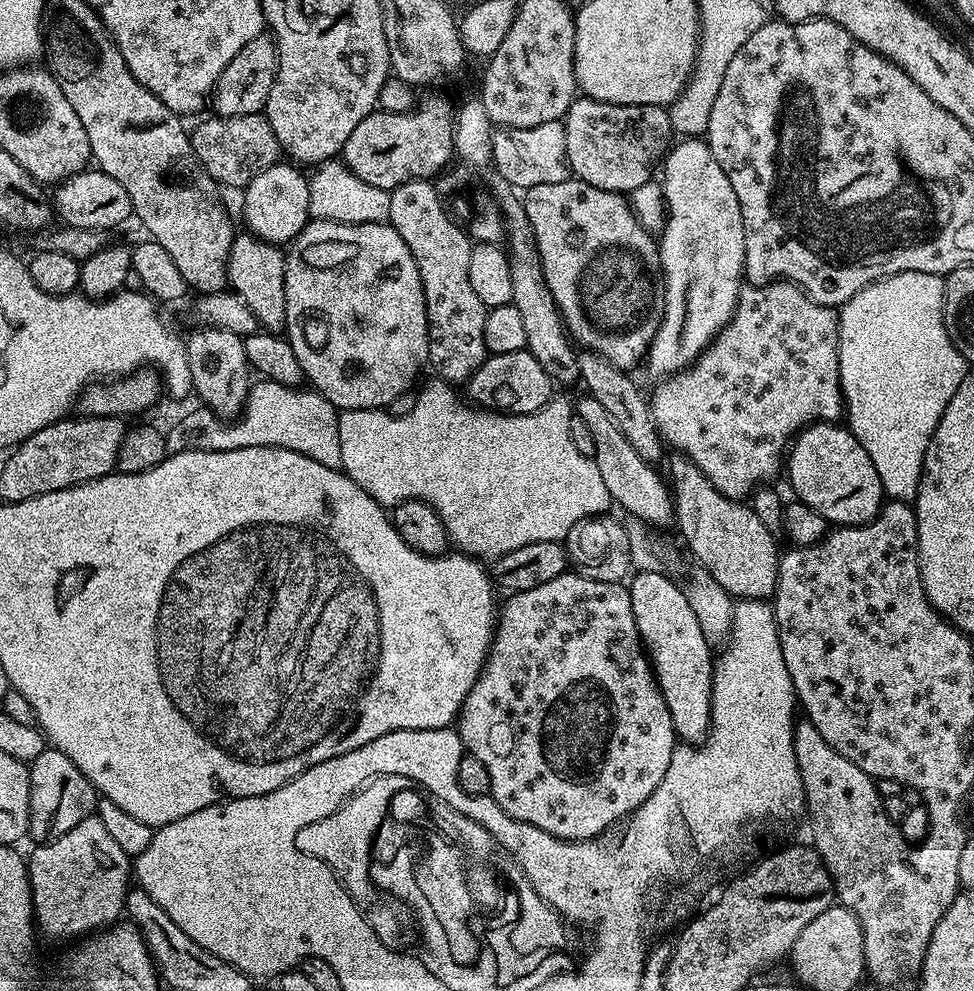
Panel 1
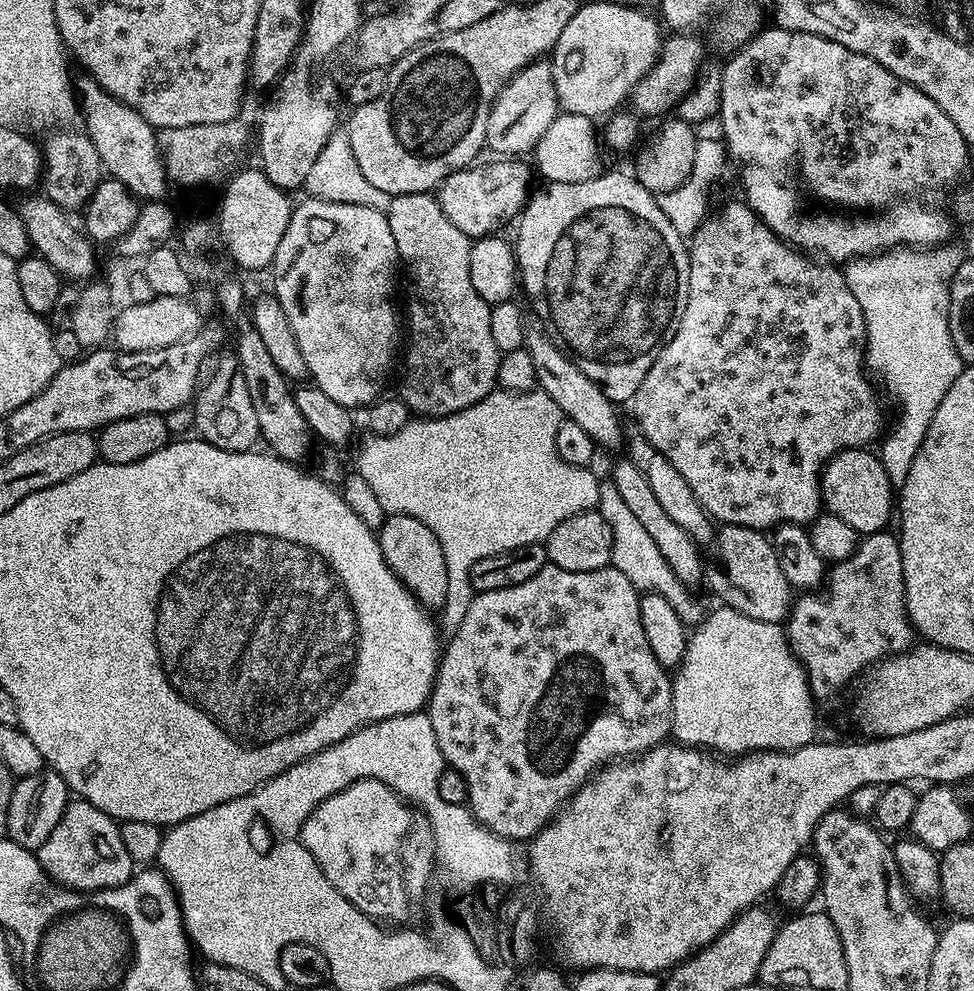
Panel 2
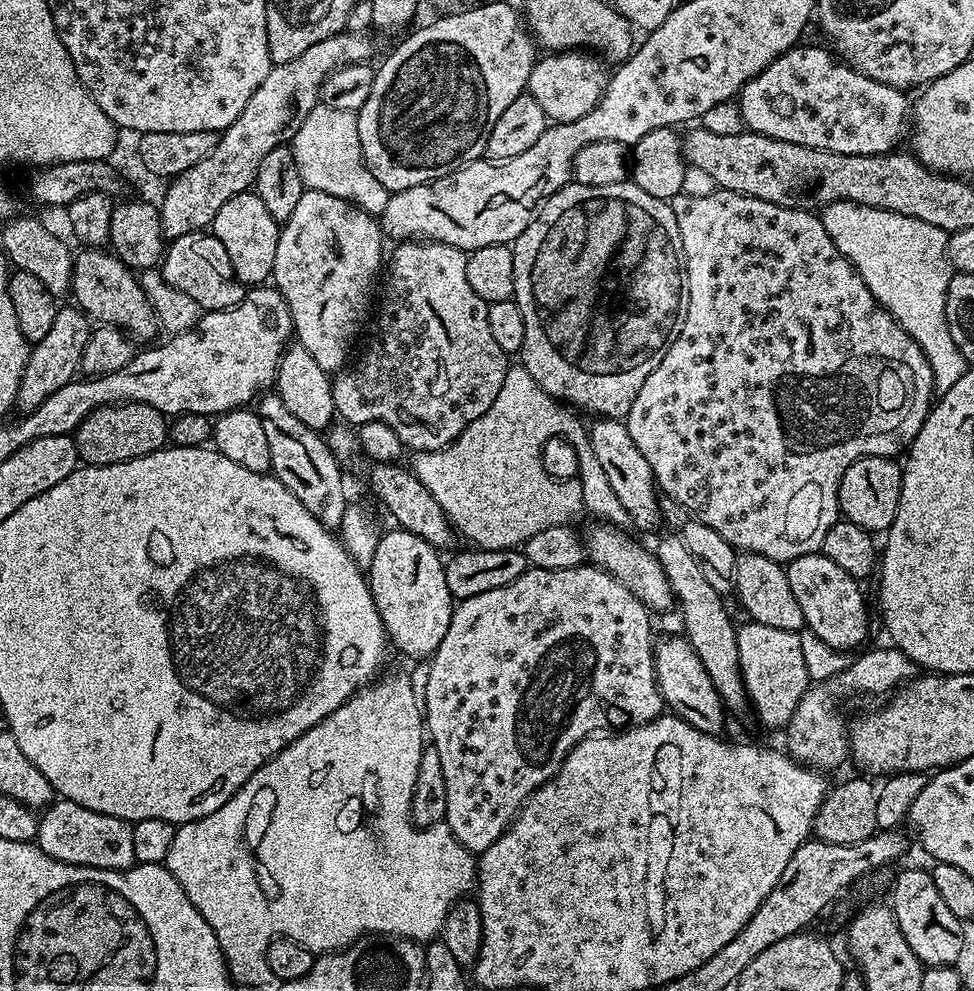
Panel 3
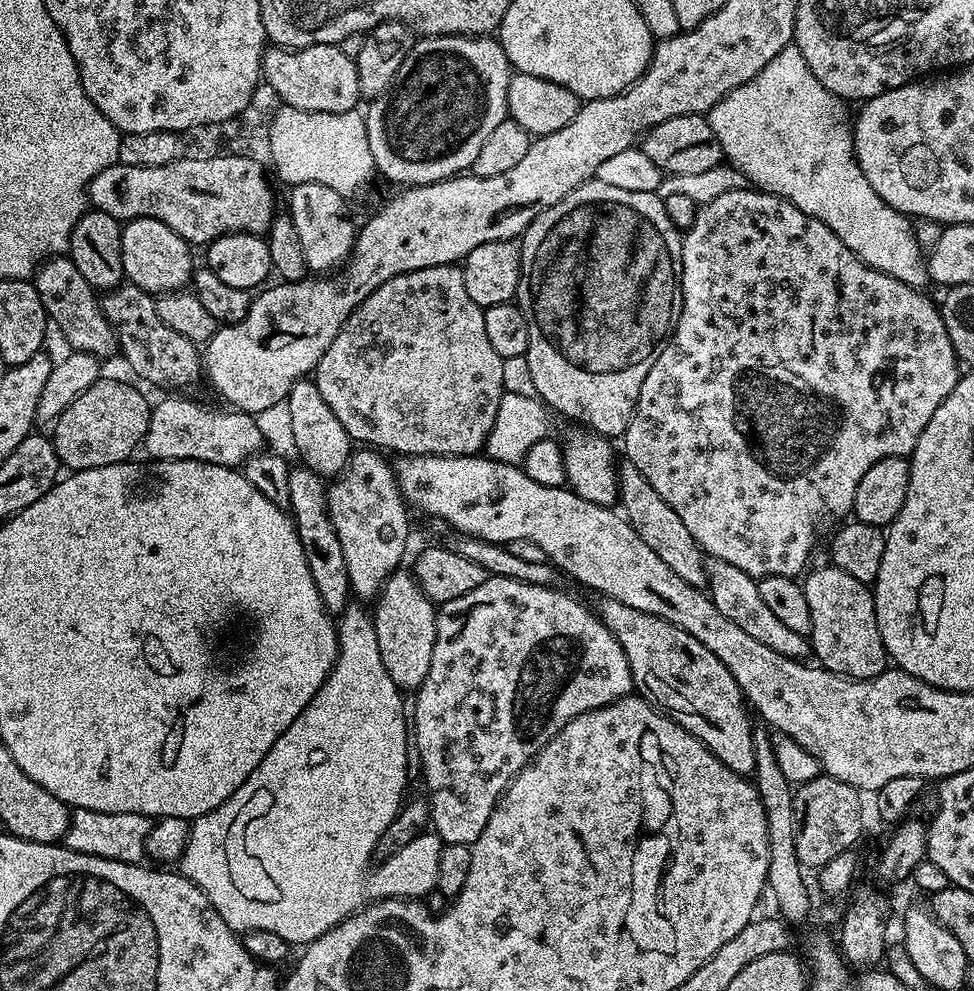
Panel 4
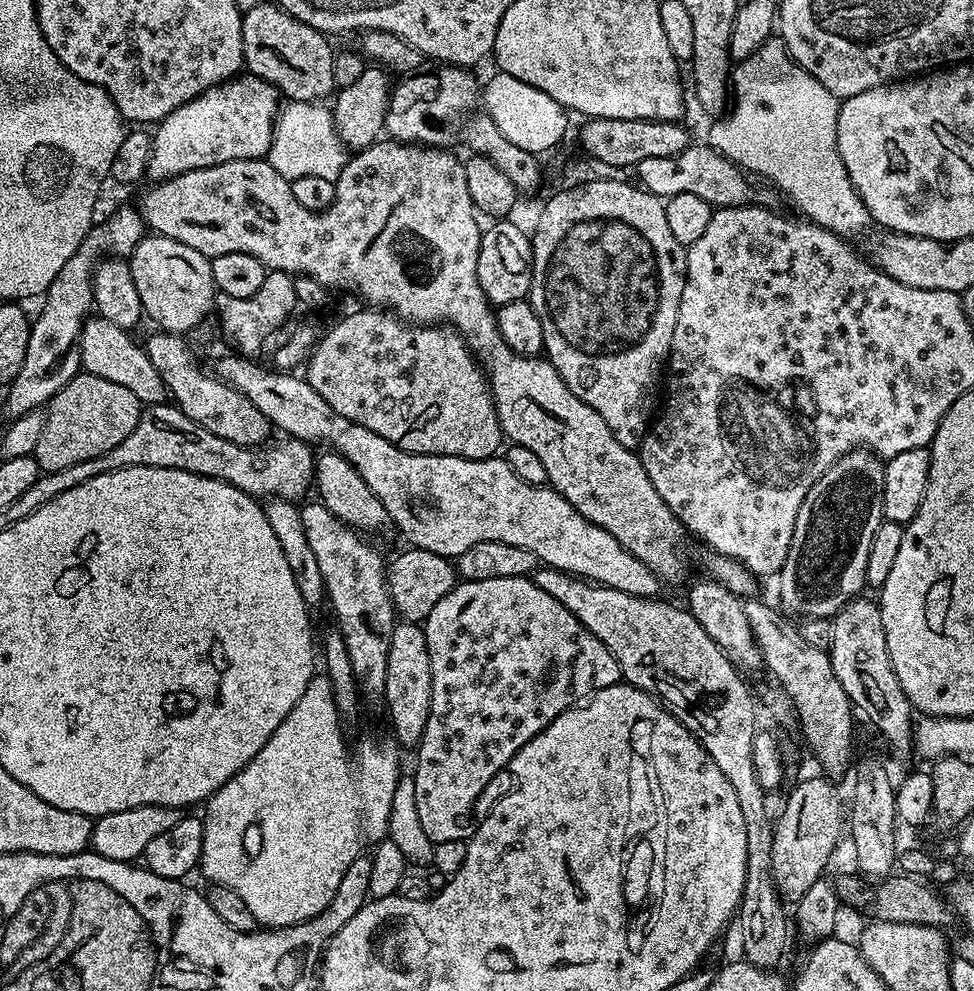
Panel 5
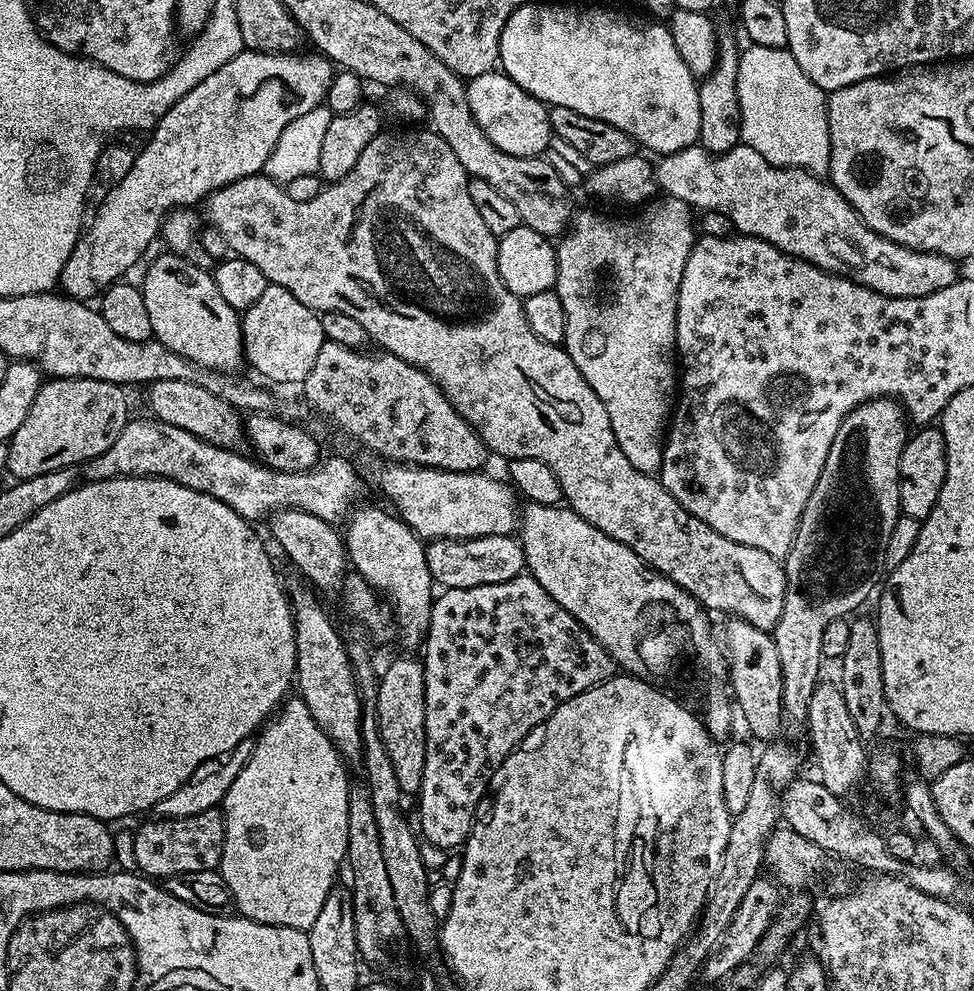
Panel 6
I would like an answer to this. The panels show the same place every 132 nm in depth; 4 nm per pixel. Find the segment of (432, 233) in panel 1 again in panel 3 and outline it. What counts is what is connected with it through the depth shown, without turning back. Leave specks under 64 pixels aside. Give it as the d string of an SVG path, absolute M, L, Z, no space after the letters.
M400 242L393 248L396 248L393 252L391 249L390 252L393 260L389 259L386 264L388 277L385 280L383 277L382 287L378 292L378 307L374 312L376 325L372 328L372 337L369 338L368 345L361 350L357 360L355 357L351 363L332 376L332 397L336 407L336 416L343 423L359 426L366 422L386 422L386 426L390 426L390 430L394 430L394 434L398 434L405 449L411 450L413 453L433 452L454 442L458 438L458 434L462 434L462 430L466 430L466 426L470 426L470 422L478 422L478 418L482 418L482 414L486 414L486 410L490 410L490 406L494 406L494 398L498 398L498 390L502 390L502 382L506 382L506 374L510 371L510 364L508 364L510 356L509 353L502 350L502 346L498 346L498 342L494 342L494 338L490 335L489 304L482 298L478 298L478 294L474 294L474 290L466 278L468 252L465 249L435 242Z

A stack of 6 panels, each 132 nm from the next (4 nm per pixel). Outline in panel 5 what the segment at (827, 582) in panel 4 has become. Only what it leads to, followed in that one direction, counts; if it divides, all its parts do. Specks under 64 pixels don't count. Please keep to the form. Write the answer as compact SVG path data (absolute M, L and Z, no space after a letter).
M857 598L841 608L832 621L832 641L828 647L828 657L846 690L849 702L854 705L896 752L909 751L914 740L914 709L894 674L890 662L890 650L886 650L886 630L882 630L882 614L875 599Z

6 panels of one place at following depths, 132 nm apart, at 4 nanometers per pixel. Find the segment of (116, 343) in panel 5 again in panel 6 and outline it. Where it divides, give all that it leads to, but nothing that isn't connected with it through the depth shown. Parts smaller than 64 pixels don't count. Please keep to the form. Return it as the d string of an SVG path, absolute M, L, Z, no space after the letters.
M177 379L156 380L147 387L146 392L148 392L148 406L155 419L187 430L195 437L200 437L203 441L218 445L220 448L240 452L247 447L246 428L239 409L230 406L224 399L211 394L197 383Z

